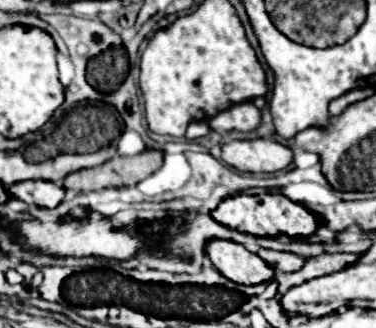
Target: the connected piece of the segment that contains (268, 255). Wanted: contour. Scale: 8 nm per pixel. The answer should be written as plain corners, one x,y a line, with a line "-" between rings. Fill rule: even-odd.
260,248
258,256
264,262
268,262
272,268
282,270
282,272
296,272
296,270
300,270
304,266
304,258
300,258
296,254
290,254
290,252
274,252
274,250

